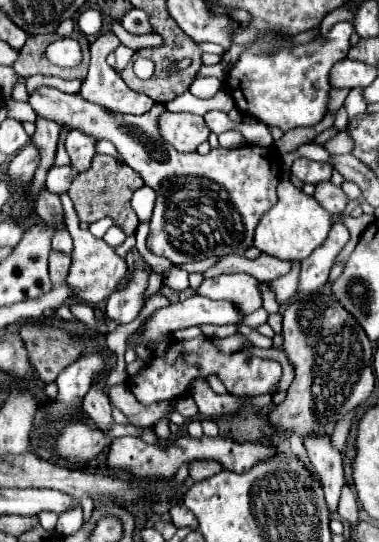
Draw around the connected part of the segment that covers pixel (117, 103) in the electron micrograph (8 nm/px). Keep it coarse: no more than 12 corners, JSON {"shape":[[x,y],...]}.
{"shape":[[114,33],[92,45],[82,99],[110,113],[144,115],[154,101],[128,89],[106,63],[120,45]]}

